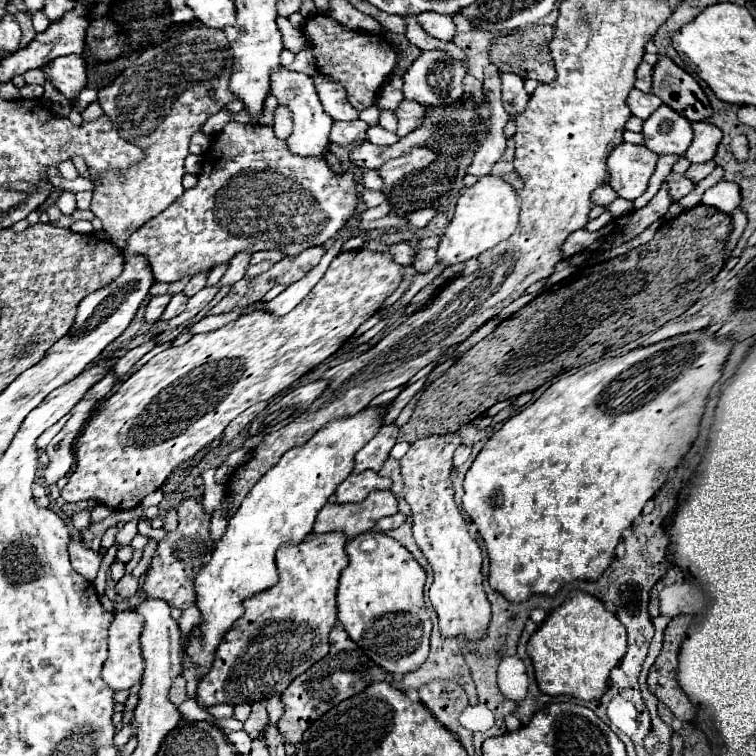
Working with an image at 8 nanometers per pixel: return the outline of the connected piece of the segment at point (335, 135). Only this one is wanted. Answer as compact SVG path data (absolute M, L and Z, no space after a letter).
M352 120L352 122L334 122L332 126L332 132L330 132L330 140L334 144L340 144L340 146L350 146L350 144L356 144L360 140L366 138L366 122L362 120Z

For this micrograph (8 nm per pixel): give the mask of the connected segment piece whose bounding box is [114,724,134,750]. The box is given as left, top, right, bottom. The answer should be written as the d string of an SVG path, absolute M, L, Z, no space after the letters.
M124 724L124 726L118 730L118 734L114 736L114 742L116 742L118 750L122 750L122 746L130 740L132 734L134 734L134 726L132 726L132 724Z

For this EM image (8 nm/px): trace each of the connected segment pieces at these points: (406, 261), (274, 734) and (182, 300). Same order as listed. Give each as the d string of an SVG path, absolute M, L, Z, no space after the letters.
M406 242L392 246L388 252L394 256L396 264L400 264L400 266L412 266L412 258L414 258L414 252L412 252L412 248L410 248Z
M266 722L266 726L264 726L264 740L268 742L268 748L278 748L278 746L284 746L284 738L282 738L282 734L278 732L278 726L274 726L274 724L270 724L270 722Z
M176 294L176 296L170 300L170 304L166 306L166 310L162 312L160 318L162 318L162 320L170 320L170 318L182 314L184 308L186 308L186 302L188 302L188 296L186 296L186 294Z

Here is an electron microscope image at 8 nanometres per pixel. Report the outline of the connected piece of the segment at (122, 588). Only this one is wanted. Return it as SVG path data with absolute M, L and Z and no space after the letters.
M124 574L122 580L116 584L116 592L118 592L122 598L134 596L136 590L138 590L138 578L134 578L132 574Z

